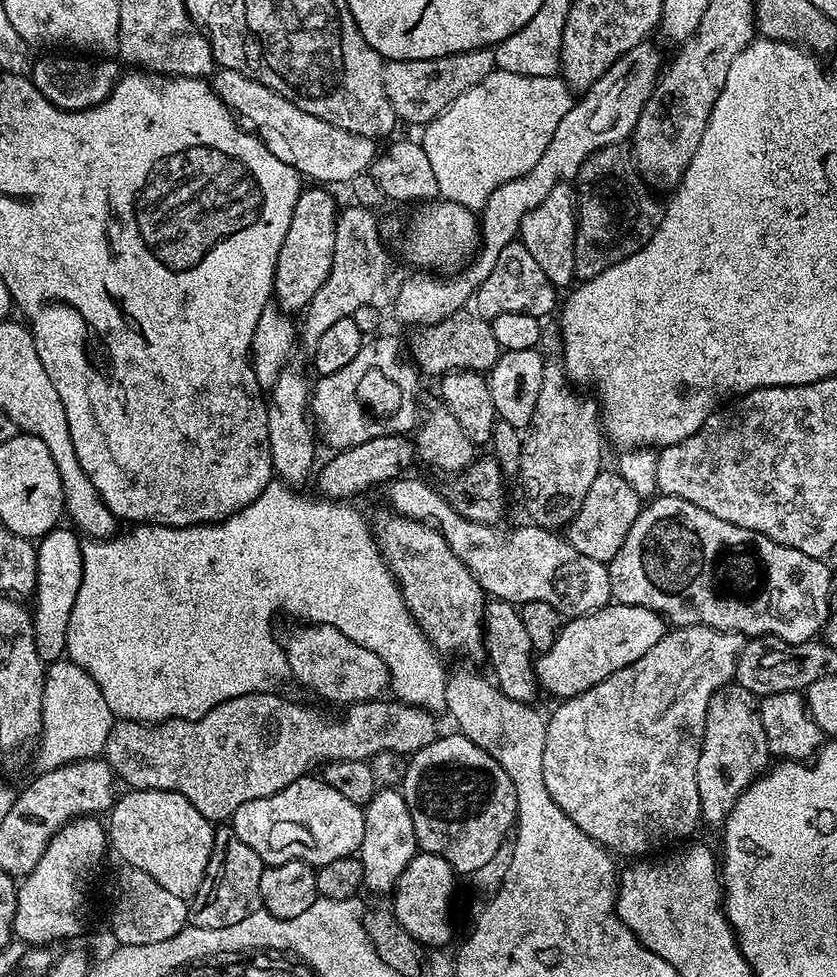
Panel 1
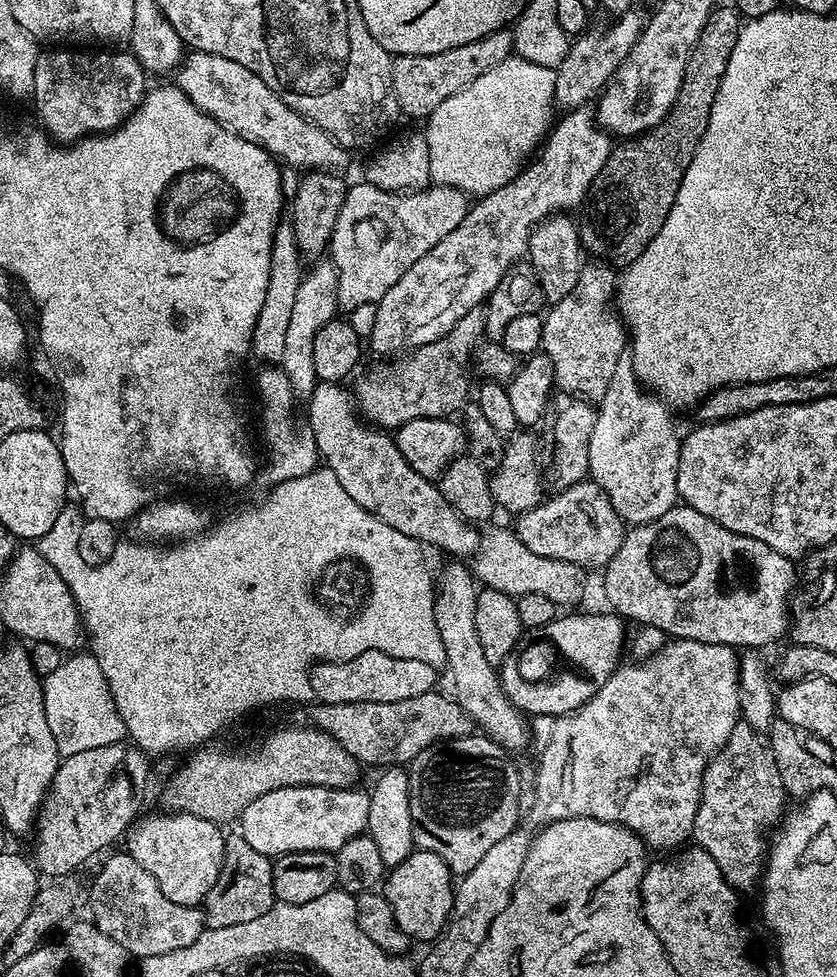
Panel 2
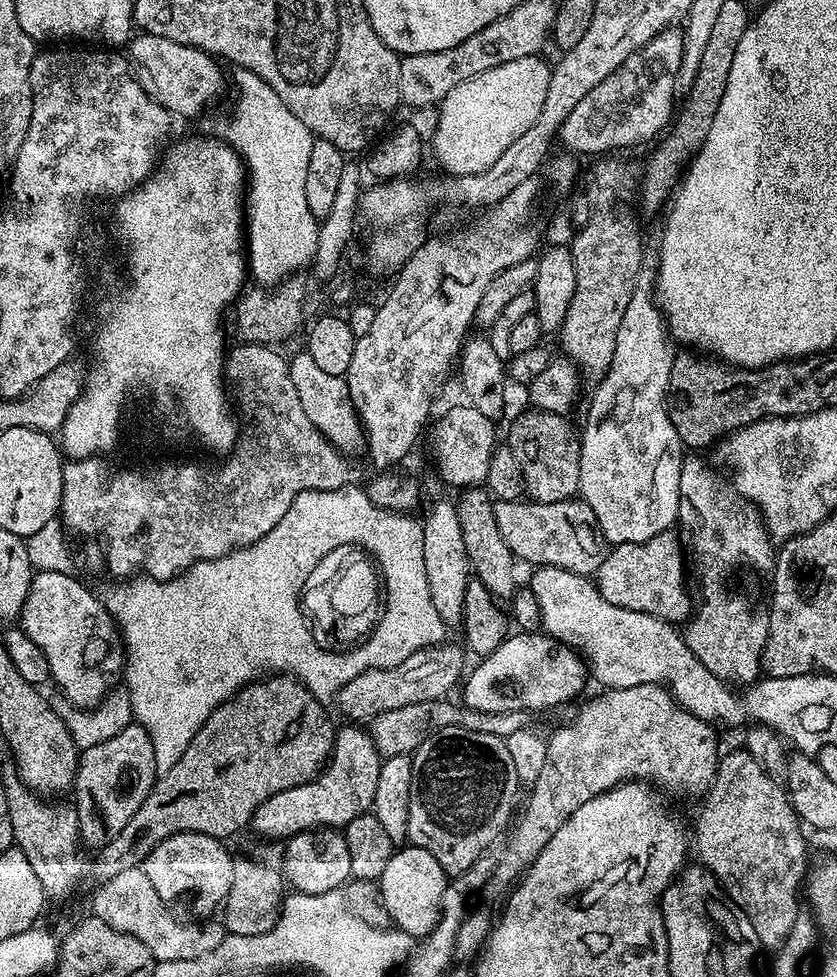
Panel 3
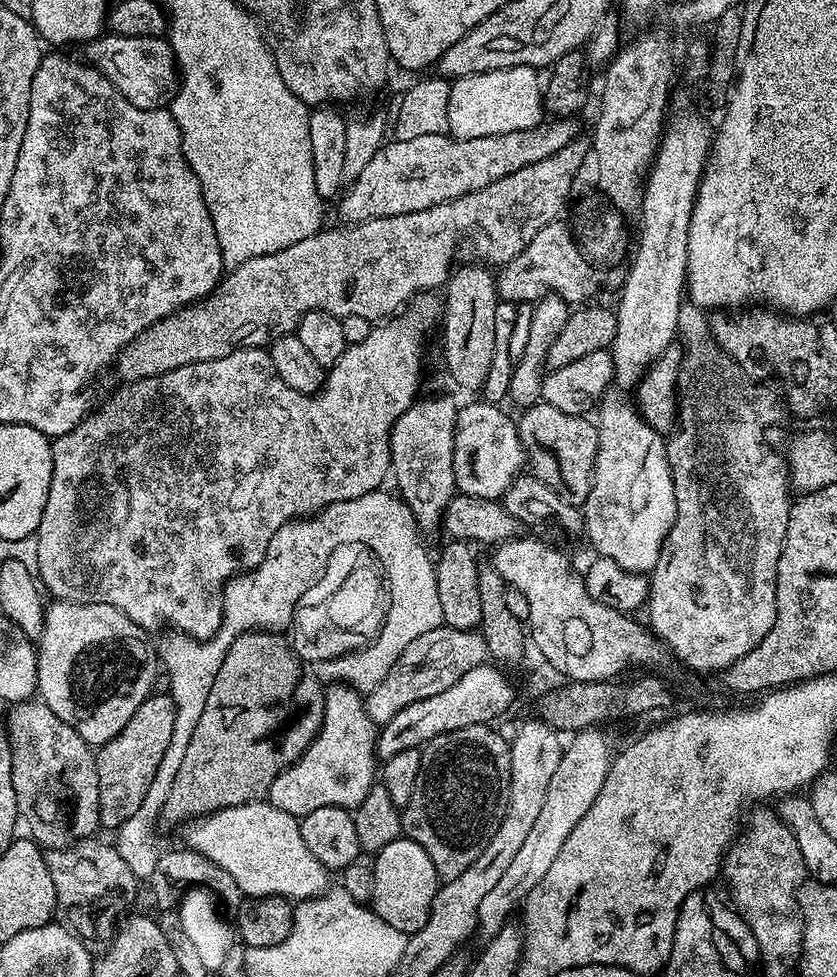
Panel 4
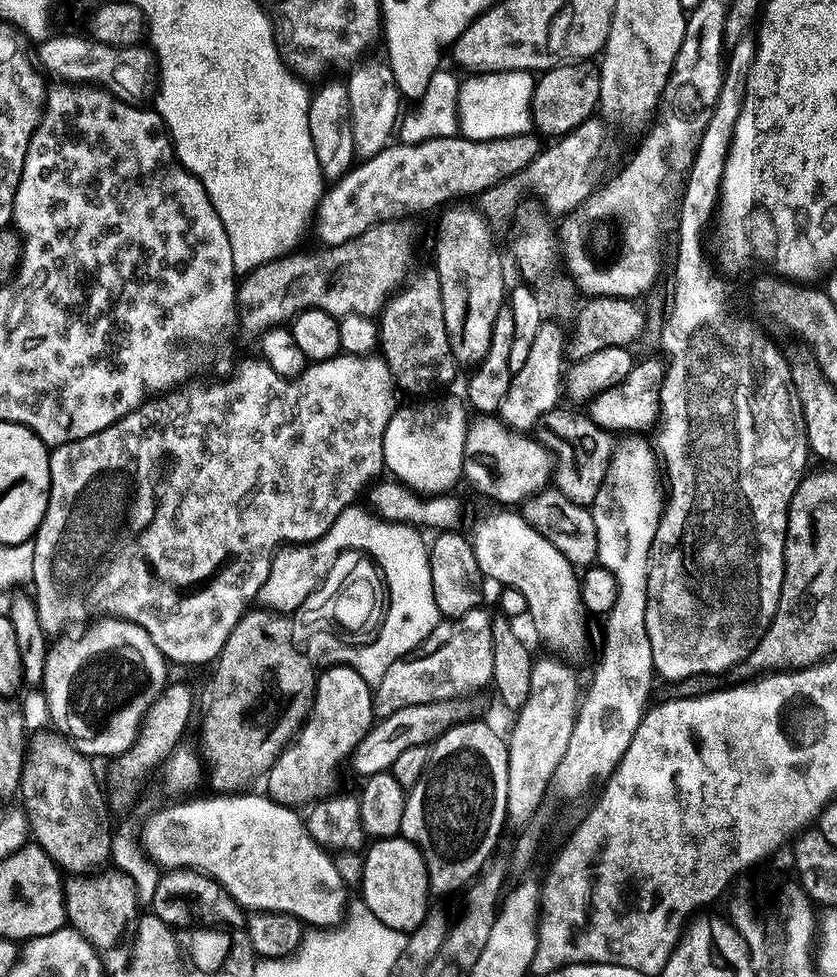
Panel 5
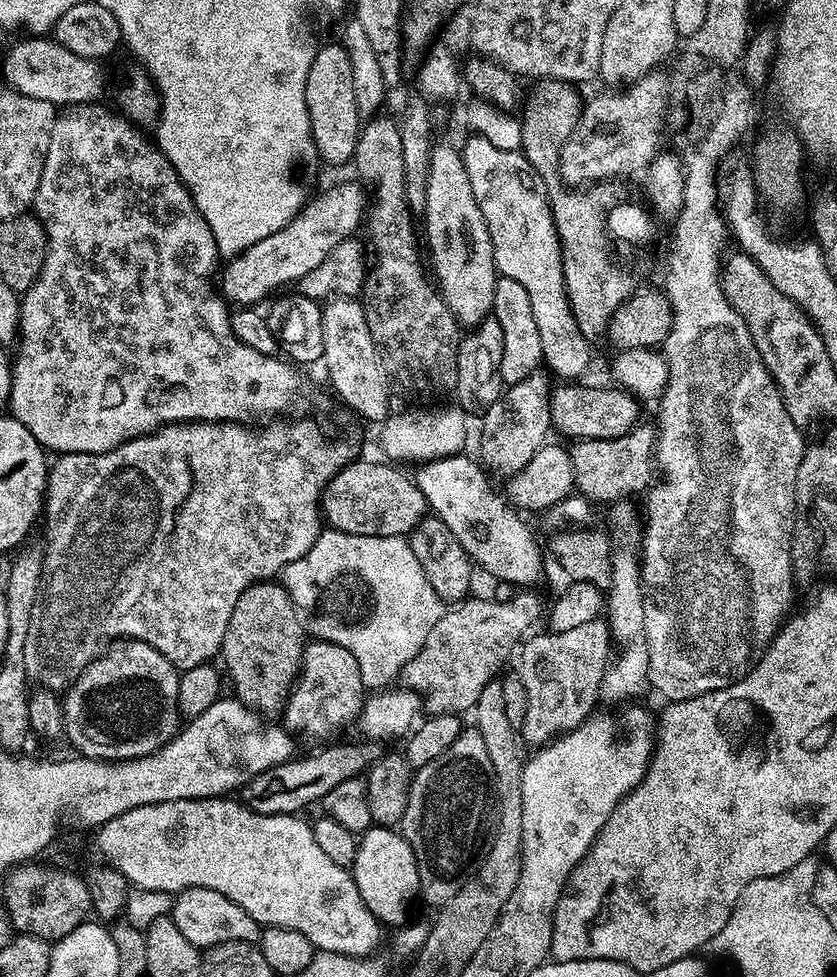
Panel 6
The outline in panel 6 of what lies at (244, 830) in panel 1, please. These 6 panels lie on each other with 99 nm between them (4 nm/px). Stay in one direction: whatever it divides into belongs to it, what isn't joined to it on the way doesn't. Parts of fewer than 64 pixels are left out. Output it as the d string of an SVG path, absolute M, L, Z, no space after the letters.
M313 639L304 645L304 661L296 677L292 695L286 705L287 723L305 728L316 738L332 736L339 728L355 721L364 709L366 689L362 670L358 670L358 658L350 650L334 642Z

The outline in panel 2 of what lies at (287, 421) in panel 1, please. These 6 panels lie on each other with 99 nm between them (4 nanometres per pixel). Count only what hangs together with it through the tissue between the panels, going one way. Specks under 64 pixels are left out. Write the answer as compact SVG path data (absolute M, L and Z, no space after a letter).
M320 260L309 273L301 277L297 297L294 298L293 312L290 313L289 328L286 329L285 349L278 366L286 374L290 382L293 395L301 400L306 400L312 395L317 386L314 374L314 339L318 330L326 322L337 317L339 306L337 300L337 272L331 261Z

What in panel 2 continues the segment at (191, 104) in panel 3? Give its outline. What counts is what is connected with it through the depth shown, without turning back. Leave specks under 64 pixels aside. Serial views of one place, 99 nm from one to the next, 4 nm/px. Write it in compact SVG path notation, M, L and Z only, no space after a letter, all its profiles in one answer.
M189 51L183 58L178 71L175 73L174 84L184 91L186 98L194 102L200 110L205 112L210 118L214 118L223 128L246 138L250 143L264 148L277 161L285 165L293 164L299 170L319 170L322 172L336 172L344 170L348 164L349 149L343 148L342 145L330 134L326 134L316 124L312 124L306 117L299 116L254 70L246 70L246 66L241 66L238 62L230 62L230 58L222 58L218 54L206 54L205 52Z

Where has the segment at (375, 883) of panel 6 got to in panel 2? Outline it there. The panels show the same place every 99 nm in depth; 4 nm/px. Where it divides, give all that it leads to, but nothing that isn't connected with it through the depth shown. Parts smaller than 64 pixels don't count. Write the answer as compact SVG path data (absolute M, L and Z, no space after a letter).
M413 850L401 864L395 865L387 873L382 892L387 896L394 910L394 918L402 931L413 941L431 942L444 931L448 916L452 912L454 877L448 871L446 862L438 858L438 854Z

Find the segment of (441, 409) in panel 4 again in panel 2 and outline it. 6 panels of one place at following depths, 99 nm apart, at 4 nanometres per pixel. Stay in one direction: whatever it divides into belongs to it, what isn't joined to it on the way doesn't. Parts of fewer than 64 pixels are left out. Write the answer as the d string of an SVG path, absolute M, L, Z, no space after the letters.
M448 563L452 564L446 565L440 576L438 572L434 584L434 622L438 626L438 634L442 634L442 646L446 649L446 673L452 679L451 695L483 735L489 736L509 753L520 752L528 744L529 721L525 713L512 705L511 698L500 685L497 669L486 662L486 654L482 654L482 644L478 642L478 630L474 626L478 581L465 563Z

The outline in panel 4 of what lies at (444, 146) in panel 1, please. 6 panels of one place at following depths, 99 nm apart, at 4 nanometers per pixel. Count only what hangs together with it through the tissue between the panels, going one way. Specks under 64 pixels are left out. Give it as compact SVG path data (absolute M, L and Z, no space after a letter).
M510 67L503 68L498 71L488 71L482 73L482 75L474 75L468 77L457 77L452 83L449 94L449 108L448 108L448 118L449 118L449 133L455 138L460 140L469 140L470 138L480 138L488 136L497 136L498 134L513 133L514 130L530 129L534 125L541 123L544 116L543 107L543 89L542 80L538 78L539 73L537 69L530 67Z

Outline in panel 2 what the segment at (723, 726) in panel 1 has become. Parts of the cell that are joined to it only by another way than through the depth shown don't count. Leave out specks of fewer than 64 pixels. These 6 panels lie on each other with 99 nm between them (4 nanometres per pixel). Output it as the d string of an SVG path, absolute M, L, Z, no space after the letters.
M737 723L730 738L706 766L691 837L697 847L710 854L728 884L738 892L759 881L766 850L764 830L780 822L784 800L782 774L778 774L778 762L774 762L767 739L749 724Z

